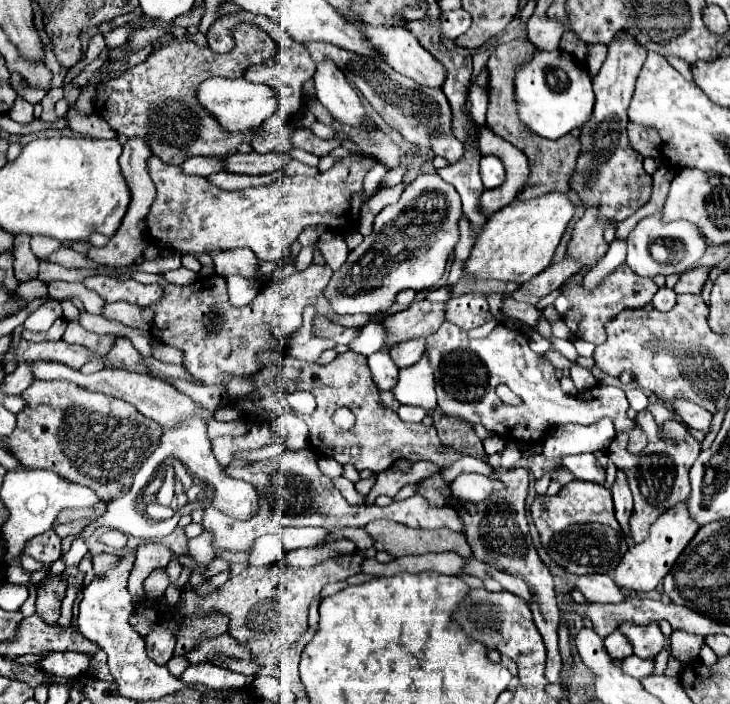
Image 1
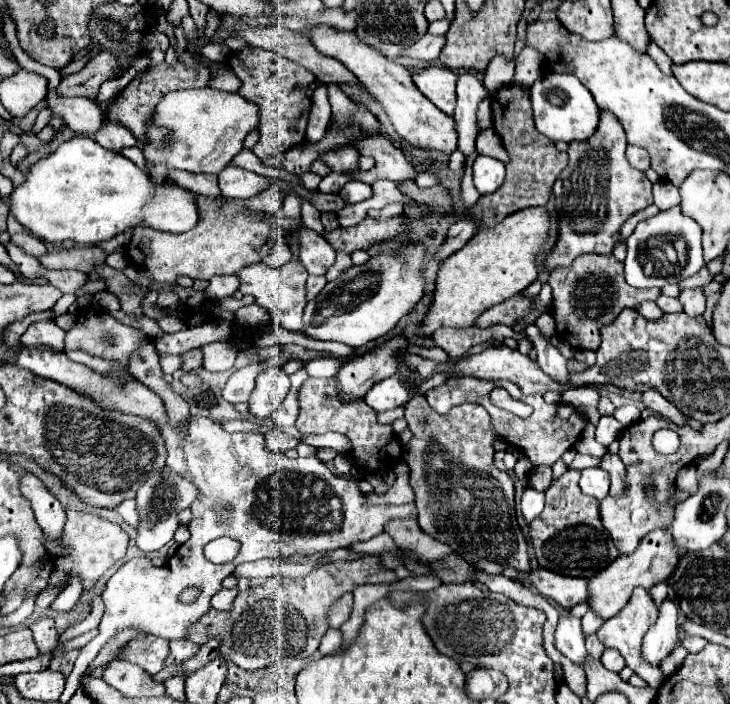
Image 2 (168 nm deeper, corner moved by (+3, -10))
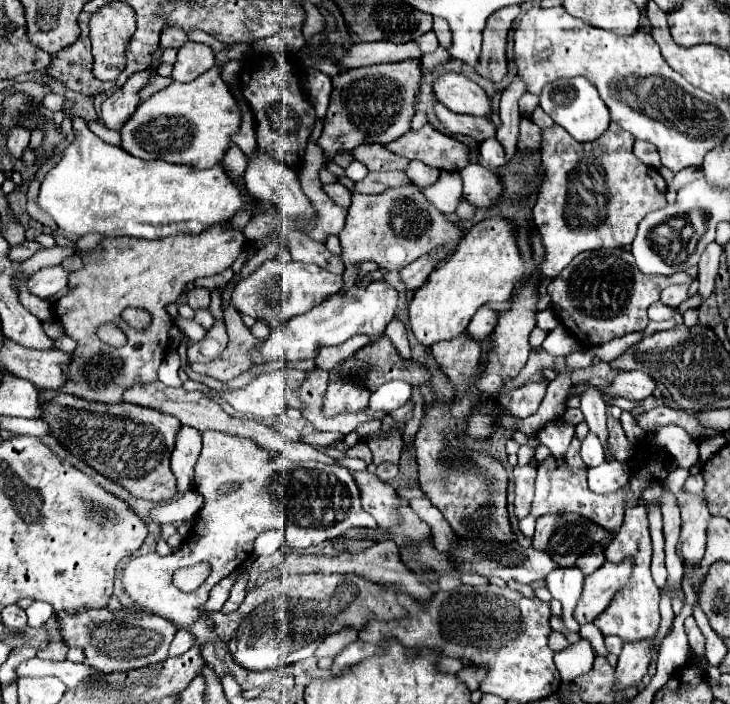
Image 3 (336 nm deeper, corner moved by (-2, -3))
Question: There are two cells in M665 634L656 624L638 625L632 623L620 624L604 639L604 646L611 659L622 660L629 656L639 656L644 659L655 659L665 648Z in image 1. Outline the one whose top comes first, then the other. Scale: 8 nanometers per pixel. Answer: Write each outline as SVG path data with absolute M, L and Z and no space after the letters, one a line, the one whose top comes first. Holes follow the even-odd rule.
M632 623L620 624L618 631L622 632L632 644L634 655L644 659L655 659L665 648L665 634L656 624L638 625Z
M616 629L604 639L604 646L611 659L622 660L634 656L634 648L626 636Z

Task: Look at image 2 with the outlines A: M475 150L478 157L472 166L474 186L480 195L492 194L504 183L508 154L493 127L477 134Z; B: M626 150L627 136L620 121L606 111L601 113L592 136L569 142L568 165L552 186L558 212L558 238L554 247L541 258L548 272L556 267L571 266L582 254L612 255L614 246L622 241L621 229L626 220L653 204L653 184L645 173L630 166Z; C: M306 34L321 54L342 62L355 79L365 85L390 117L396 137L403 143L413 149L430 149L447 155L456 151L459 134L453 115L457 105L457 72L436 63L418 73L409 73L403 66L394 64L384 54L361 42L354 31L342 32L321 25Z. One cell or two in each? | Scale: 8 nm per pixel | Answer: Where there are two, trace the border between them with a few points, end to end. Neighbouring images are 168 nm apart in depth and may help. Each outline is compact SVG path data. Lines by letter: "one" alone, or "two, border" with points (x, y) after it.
A: two, border (478, 155), (485, 154), (496, 157), (504, 164)
B: one
C: two, border (412, 73), (410, 77), (416, 88), (439, 109), (452, 116)

